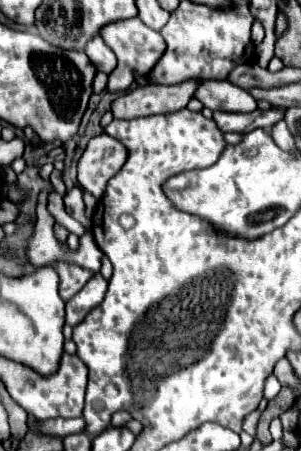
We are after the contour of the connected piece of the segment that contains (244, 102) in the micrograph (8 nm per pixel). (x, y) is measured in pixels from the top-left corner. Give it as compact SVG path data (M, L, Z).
M208 79L202 81L202 85L198 87L196 99L200 99L204 103L204 107L216 111L236 111L236 113L252 113L254 109L258 109L258 103L254 101L254 97L250 97L250 93L246 93L246 89L232 85L230 81L216 81L216 79Z

